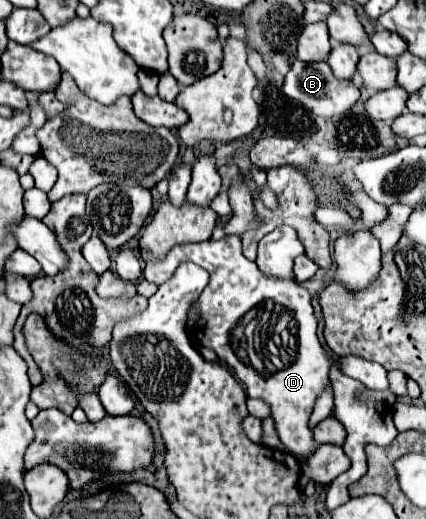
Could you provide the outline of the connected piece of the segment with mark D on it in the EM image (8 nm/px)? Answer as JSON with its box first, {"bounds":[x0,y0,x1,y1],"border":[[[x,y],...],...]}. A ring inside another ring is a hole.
{"bounds":[144,236,330,458],"border":[[[238,236],[176,246],[164,260],[148,262],[144,278],[154,284],[164,284],[182,262],[194,262],[210,274],[210,282],[198,298],[194,336],[204,348],[214,350],[220,362],[228,364],[250,398],[262,398],[270,404],[280,440],[292,454],[306,458],[316,448],[308,418],[316,398],[330,382],[330,358],[316,336],[316,316],[308,290],[296,280],[264,276],[258,266],[242,254]],[[286,314],[290,314],[290,340],[274,340],[276,326]],[[270,342],[274,342],[274,348]]]}

